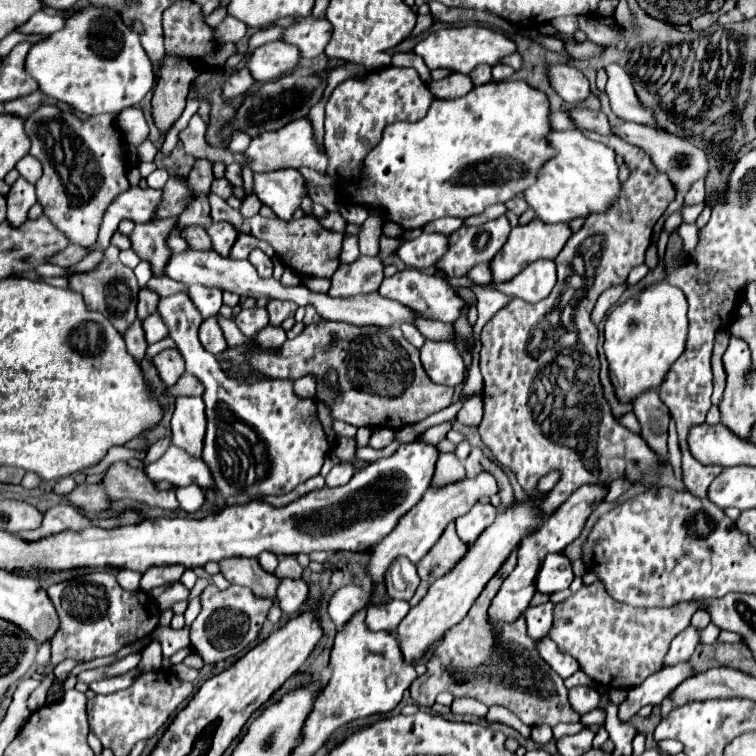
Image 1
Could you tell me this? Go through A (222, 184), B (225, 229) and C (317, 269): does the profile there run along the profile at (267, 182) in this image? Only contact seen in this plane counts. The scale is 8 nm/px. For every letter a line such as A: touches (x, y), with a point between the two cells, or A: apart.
A: apart
B: apart
C: touches (284, 219)

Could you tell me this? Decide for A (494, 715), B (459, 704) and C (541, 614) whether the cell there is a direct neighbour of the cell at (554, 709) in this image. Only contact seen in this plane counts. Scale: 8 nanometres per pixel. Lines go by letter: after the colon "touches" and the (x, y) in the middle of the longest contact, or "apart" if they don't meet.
A: touches (512, 712)
B: touches (473, 698)
C: touches (526, 629)

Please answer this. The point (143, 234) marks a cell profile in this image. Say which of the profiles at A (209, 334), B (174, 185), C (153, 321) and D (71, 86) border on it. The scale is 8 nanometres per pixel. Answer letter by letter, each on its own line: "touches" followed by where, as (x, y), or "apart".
A: apart
B: touches (164, 219)
C: apart
D: apart

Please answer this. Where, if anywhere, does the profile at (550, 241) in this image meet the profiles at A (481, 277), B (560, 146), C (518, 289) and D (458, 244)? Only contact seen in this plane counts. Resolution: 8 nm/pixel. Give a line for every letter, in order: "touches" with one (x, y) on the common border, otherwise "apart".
A: touches (491, 272)
B: touches (549, 222)
C: touches (523, 269)
D: touches (503, 245)

